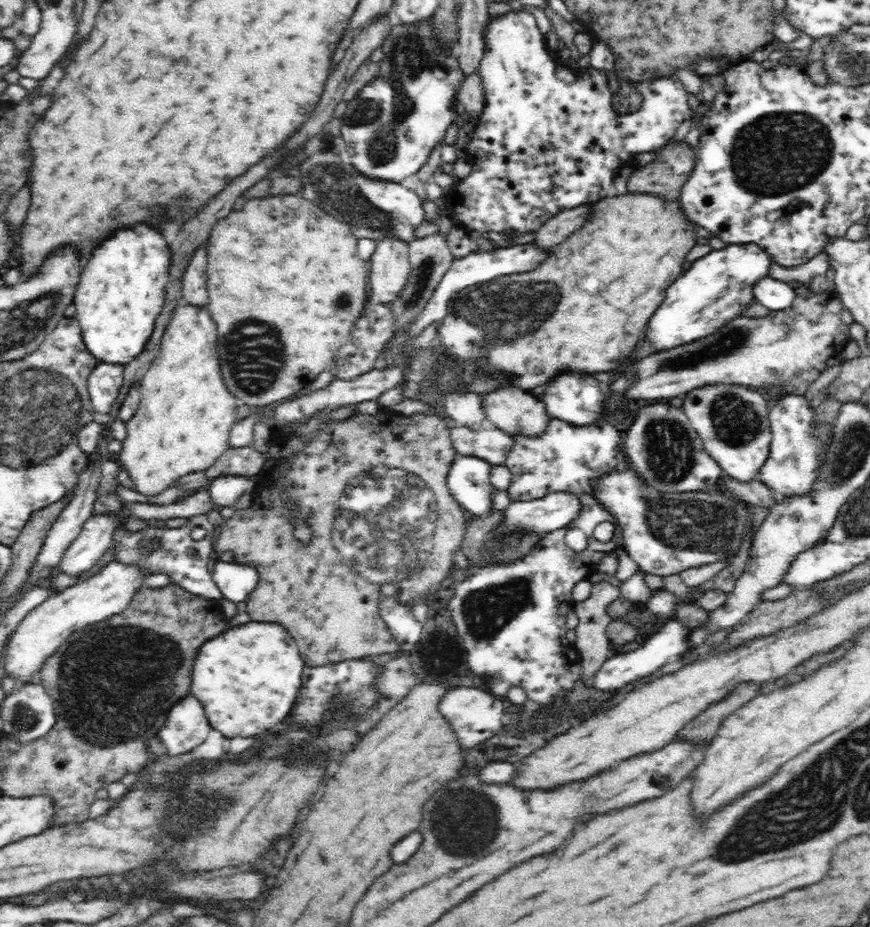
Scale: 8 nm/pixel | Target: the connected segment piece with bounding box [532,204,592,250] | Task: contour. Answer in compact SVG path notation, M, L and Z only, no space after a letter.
M584 204L584 206L556 214L535 231L533 242L542 245L544 249L554 250L572 232L576 232L584 222L591 220L591 212L589 212L591 206L591 204Z

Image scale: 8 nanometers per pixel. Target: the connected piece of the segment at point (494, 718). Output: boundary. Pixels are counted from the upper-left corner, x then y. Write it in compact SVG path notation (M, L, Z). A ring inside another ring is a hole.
M472 687L454 688L452 692L448 692L448 696L444 696L444 704L440 704L440 708L444 708L444 716L448 716L446 722L450 724L450 728L458 736L463 753L480 744L480 742L496 736L502 730L502 727L505 726L509 715L505 699L494 697L478 688Z

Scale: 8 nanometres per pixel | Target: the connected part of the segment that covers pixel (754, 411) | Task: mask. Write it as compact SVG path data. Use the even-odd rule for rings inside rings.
M710 384L692 389L684 398L684 413L703 440L705 451L717 462L722 473L741 483L759 478L772 442L771 401L766 395L742 385Z

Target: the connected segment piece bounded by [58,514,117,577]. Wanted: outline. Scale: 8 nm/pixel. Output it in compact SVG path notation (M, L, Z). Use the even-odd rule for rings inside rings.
M94 515L86 520L74 542L66 549L58 565L62 574L78 577L96 566L96 562L111 547L113 528L117 520L108 515Z

